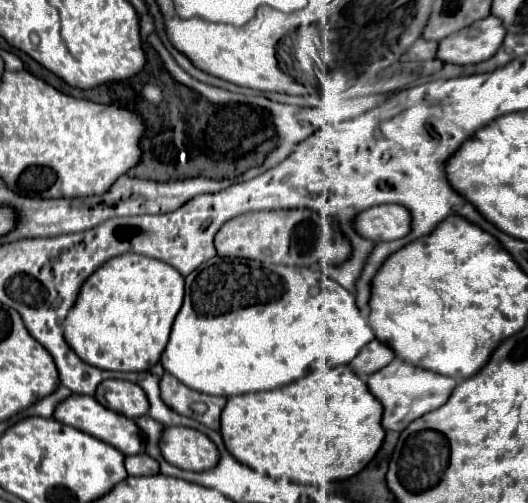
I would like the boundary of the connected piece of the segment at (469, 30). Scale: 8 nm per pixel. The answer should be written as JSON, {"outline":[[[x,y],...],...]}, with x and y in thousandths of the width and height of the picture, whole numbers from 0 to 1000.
{"outline":[[[938,32],[896,44],[892,52],[847,72],[831,83],[828,115],[847,127],[884,131],[926,119],[953,87],[956,56]]]}

